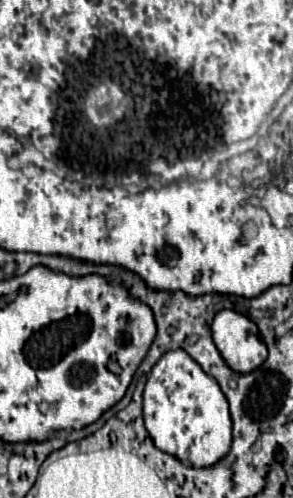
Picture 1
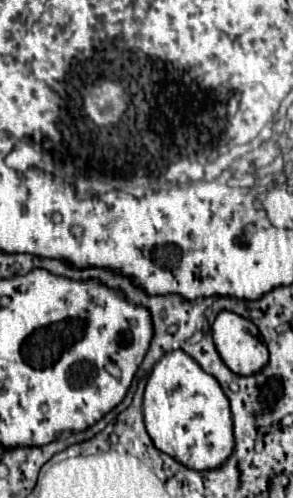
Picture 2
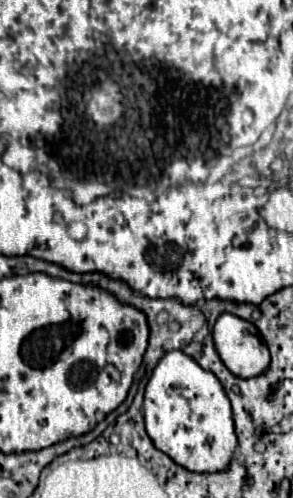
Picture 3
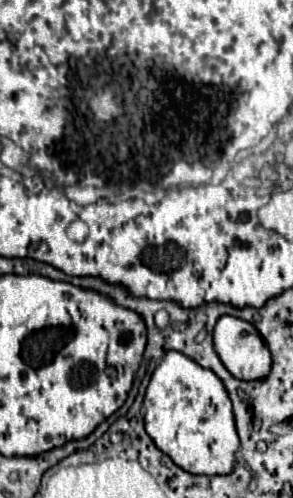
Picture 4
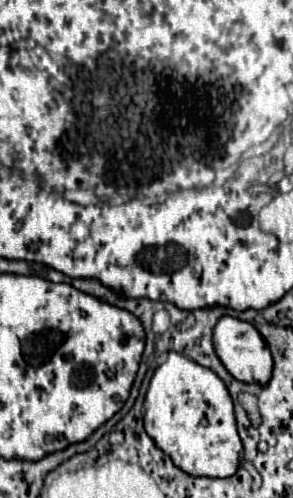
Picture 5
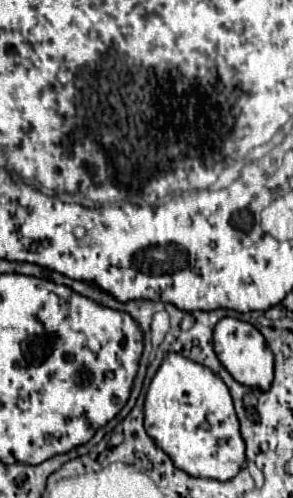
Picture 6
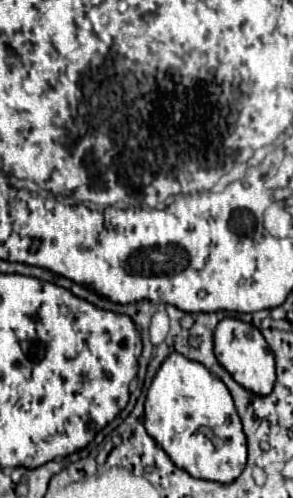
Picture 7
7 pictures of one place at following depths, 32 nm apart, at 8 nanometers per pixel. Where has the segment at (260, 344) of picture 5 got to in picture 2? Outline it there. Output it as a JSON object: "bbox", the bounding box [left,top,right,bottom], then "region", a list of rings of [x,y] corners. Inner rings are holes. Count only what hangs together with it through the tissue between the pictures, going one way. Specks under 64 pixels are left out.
{"bbox":[212,312,268,376],"region":[[[220,312],[212,324],[212,336],[224,364],[240,376],[250,376],[268,362],[268,348],[256,324],[244,316]]]}

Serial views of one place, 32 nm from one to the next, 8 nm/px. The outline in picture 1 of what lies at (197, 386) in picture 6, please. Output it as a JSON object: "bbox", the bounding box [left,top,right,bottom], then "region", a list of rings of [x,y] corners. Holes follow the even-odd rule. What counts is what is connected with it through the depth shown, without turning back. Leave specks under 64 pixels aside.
{"bbox":[144,350,232,468],"region":[[[184,350],[164,352],[152,366],[144,388],[144,424],[156,448],[196,468],[216,464],[232,444],[228,400],[224,400],[218,382]]]}

